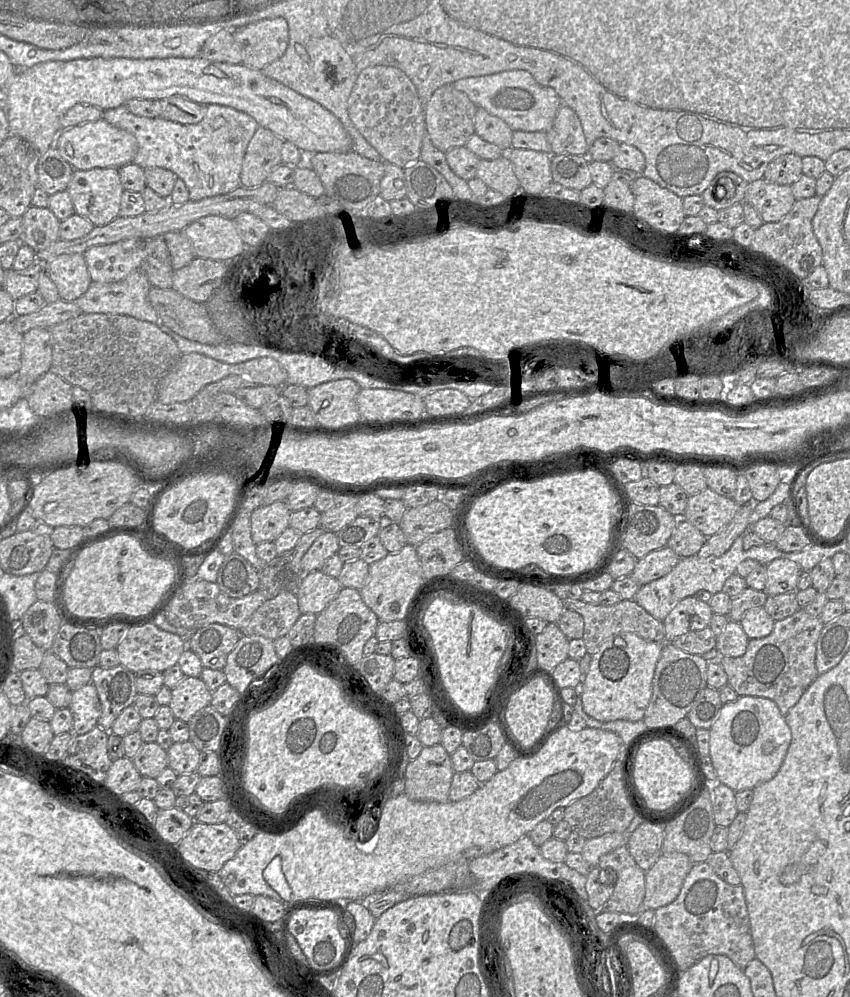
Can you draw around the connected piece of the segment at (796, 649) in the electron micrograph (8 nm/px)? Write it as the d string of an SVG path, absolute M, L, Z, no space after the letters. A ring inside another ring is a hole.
M799 609L791 616L775 621L774 629L768 636L749 639L744 655L719 657L718 661L728 677L728 685L739 696L758 696L773 700L785 716L819 675L816 669L816 643L823 626L820 617L810 615L804 609Z

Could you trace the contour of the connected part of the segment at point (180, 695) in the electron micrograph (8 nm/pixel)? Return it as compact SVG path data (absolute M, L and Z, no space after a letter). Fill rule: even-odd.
M185 676L171 690L169 707L175 717L188 722L199 710L210 705L212 691L201 677Z

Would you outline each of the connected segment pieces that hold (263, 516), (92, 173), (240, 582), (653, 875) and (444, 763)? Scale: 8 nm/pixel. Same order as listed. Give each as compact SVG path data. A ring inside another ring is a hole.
M285 500L261 506L248 513L251 520L251 535L257 545L274 542L290 526L291 510Z
M119 168L74 170L67 192L75 213L96 227L105 226L119 217L124 192Z
M236 552L224 555L216 583L223 593L232 598L241 598L260 589L259 572Z
M683 853L662 854L645 872L645 896L641 911L656 910L672 903L693 865Z
M441 743L422 748L405 772L405 791L415 801L448 802L454 775L448 754Z

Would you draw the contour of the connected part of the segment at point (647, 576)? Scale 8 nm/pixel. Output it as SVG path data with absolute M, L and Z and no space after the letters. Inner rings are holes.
M665 546L637 560L629 576L640 585L645 585L668 574L678 564L680 559L681 557L677 553L670 547Z

